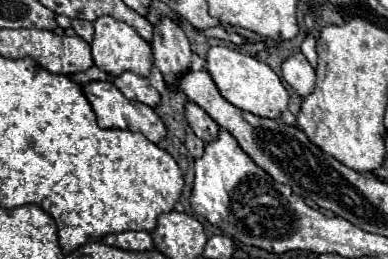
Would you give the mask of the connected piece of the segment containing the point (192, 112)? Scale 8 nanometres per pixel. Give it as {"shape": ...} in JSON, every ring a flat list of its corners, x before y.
{"shape":[[189,101,187,107,185,107,185,117,187,117,191,129,195,131,195,135,199,139,203,139,205,143,211,143,211,141,217,139,219,125,199,105,195,105,195,103]]}

